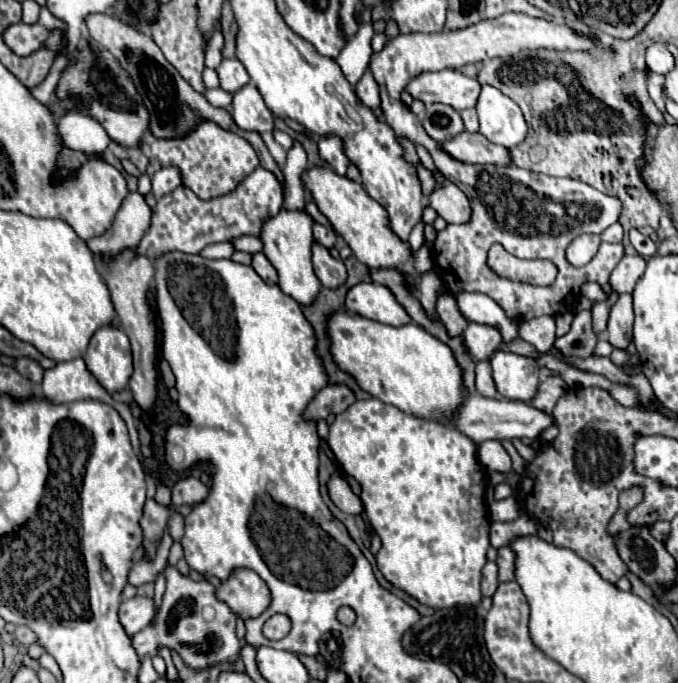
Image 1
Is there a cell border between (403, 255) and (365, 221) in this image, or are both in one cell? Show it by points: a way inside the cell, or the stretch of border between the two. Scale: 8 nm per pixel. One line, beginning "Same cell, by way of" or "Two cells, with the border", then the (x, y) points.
Same cell, by way of (375, 233)

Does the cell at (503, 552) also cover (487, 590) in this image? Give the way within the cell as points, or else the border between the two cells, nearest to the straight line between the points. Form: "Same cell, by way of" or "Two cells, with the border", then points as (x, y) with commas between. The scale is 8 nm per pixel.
Two cells, with the border (495, 562), (498, 564), (498, 579), (501, 582)

